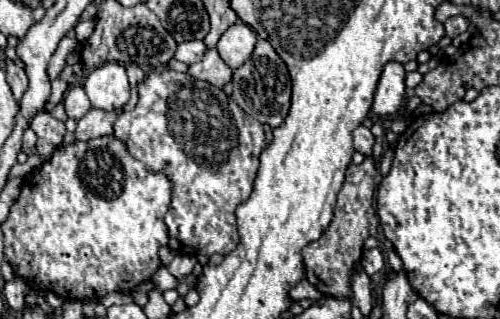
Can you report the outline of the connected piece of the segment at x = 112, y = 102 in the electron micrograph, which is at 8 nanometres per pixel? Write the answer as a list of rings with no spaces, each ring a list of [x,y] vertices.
[[[112,61],[92,69],[84,81],[84,91],[96,109],[120,109],[130,99],[130,85],[124,65]]]

